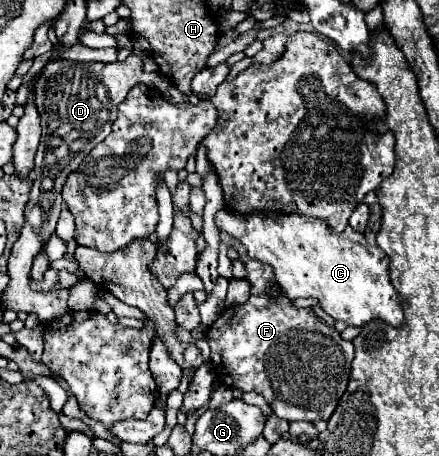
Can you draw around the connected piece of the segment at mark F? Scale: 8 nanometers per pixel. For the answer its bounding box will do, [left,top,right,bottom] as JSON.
[206,239,354,421]

